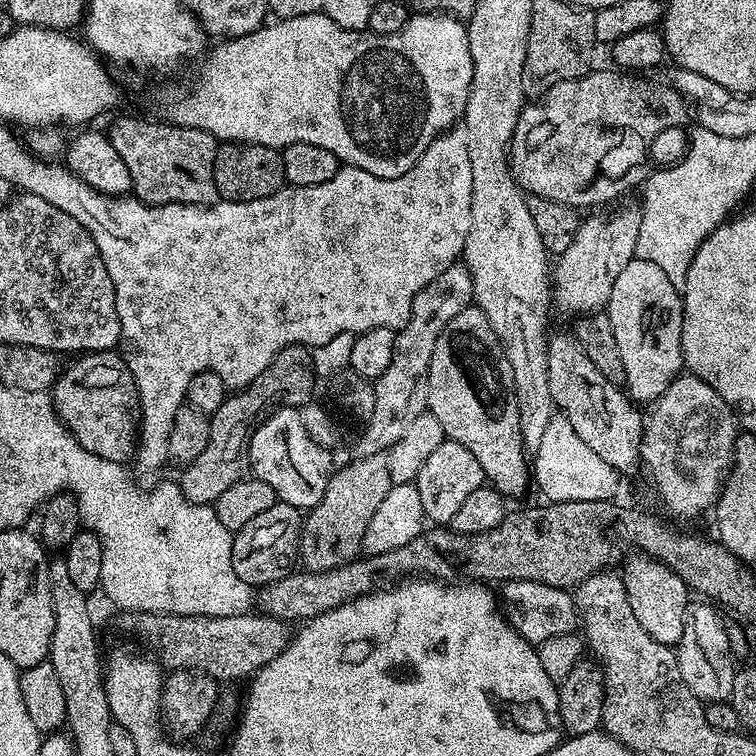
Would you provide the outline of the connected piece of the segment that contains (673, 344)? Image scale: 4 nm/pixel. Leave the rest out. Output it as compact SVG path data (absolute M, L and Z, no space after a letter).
M634 258L626 270L614 278L614 290L610 290L606 311L614 329L614 342L618 342L627 395L636 402L655 402L684 368L682 326L685 311L681 289L676 288L654 262Z

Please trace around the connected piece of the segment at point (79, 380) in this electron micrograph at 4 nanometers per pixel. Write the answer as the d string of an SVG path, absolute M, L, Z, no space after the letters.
M109 350L89 352L73 360L76 361L61 371L50 389L58 418L90 454L119 464L131 461L138 451L136 431L142 428L140 390L123 355Z

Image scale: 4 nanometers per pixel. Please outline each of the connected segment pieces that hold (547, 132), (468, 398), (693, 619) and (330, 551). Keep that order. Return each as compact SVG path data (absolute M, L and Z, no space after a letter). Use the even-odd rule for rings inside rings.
M593 70L577 80L558 82L539 97L540 101L537 104L525 103L518 118L518 126L514 126L512 145L508 147L508 164L512 167L512 176L521 192L528 196L557 200L577 210L583 210L583 208L592 210L597 206L611 205L608 204L611 200L618 199L623 192L630 191L635 184L636 187L643 185L649 171L657 167L658 161L648 156L644 160L645 165L635 164L628 152L616 156L616 144L623 142L624 131L634 127L635 116L640 116L643 112L648 112L644 116L645 126L656 131L652 136L653 150L660 152L663 148L672 148L673 161L684 157L684 149L688 147L689 133L683 132L680 127L690 120L690 112L680 93L671 86L659 88L658 85L644 80L648 78L631 76L620 70L611 71ZM667 120L676 128L664 128Z
M469 306L454 314L446 322L446 330L438 334L434 342L434 358L430 358L428 379L428 411L434 413L447 439L458 442L478 458L485 481L501 496L520 496L530 488L530 456L522 442L522 430L518 418L518 398L514 394L514 374L510 374L510 362L498 342L498 334L490 326L486 314L475 306Z
M689 603L682 626L682 638L674 648L678 670L682 670L682 682L686 682L686 686L690 686L690 690L694 690L694 694L702 702L731 701L734 690L737 665L732 655L728 628L719 614L721 615L711 603Z
M387 455L361 456L353 461L341 472L333 471L322 502L307 509L303 517L298 560L307 571L329 572L357 559L364 546L366 526L370 526L374 510L382 506L382 498L392 489Z

